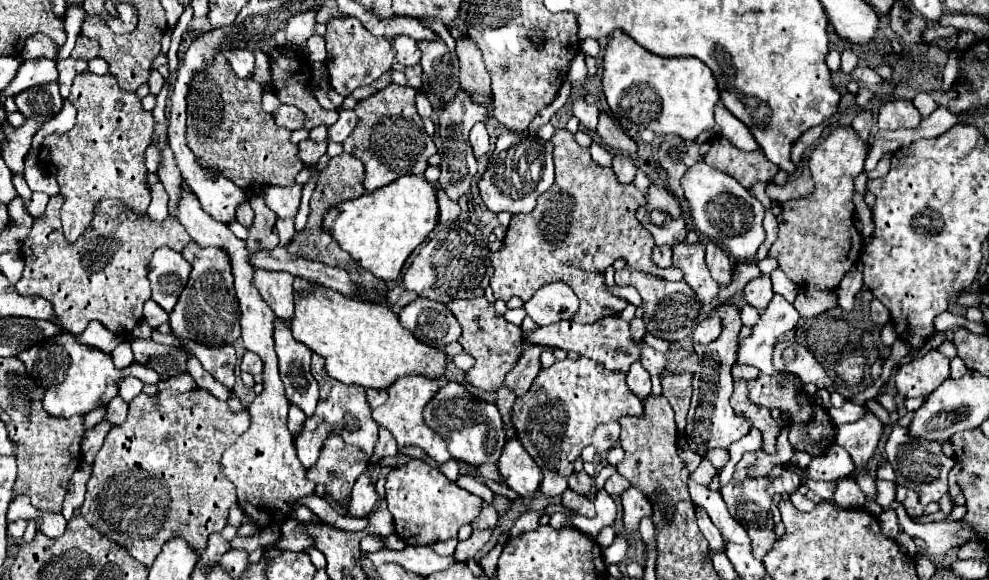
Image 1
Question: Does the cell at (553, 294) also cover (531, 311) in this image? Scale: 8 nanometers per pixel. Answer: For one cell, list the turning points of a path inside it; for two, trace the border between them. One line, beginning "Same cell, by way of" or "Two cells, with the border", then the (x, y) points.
Same cell, by way of (539, 301)

